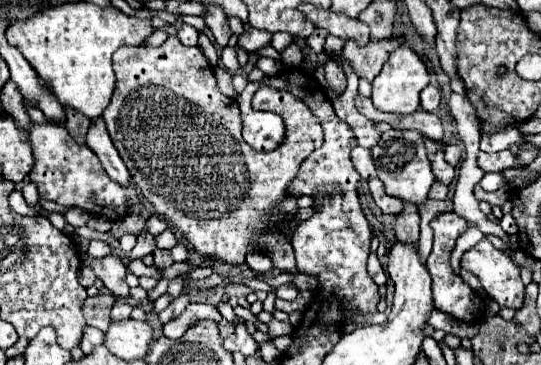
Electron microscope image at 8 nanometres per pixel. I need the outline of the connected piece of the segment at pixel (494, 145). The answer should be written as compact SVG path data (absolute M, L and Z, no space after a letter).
M505 125L501 131L495 133L481 131L481 151L485 153L499 153L503 149L509 149L511 145L521 145L521 143L523 139L517 125Z

